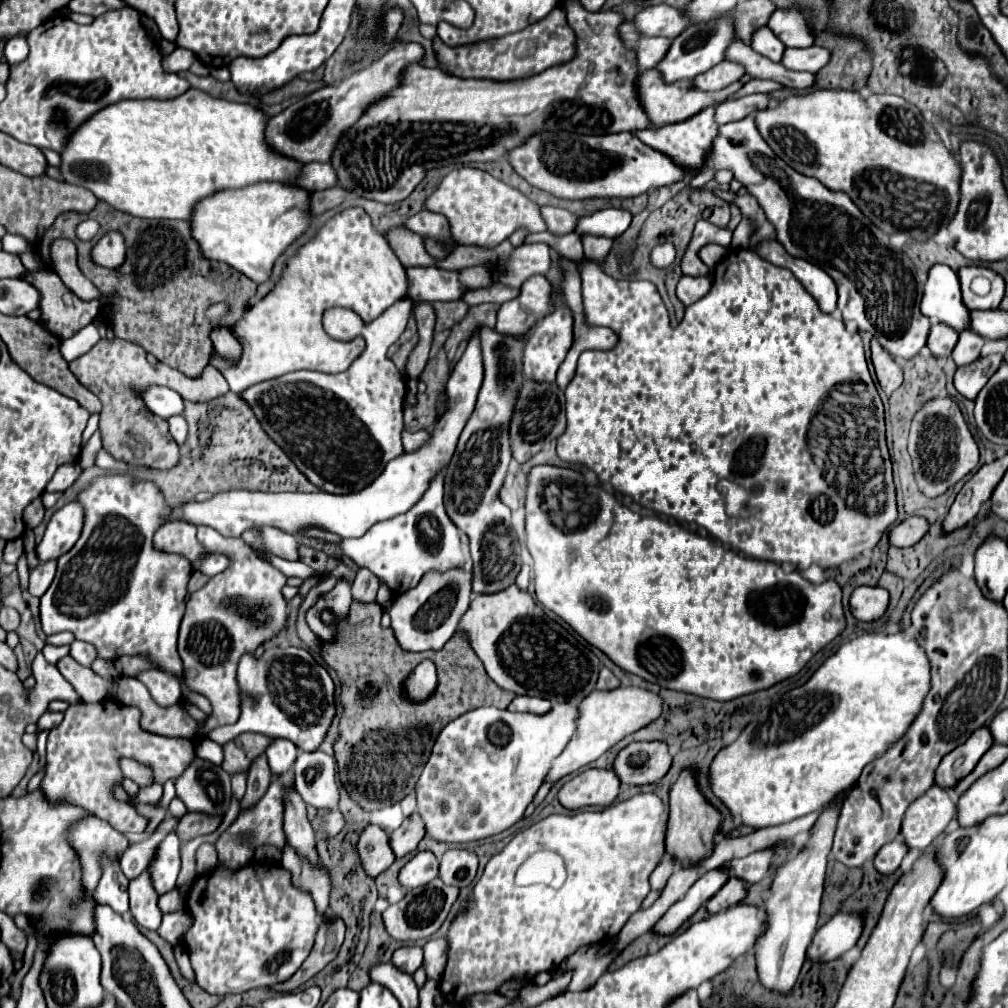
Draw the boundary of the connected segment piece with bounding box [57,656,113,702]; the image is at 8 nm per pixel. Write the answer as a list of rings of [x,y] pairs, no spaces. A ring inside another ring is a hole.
[[[65,656],[61,662],[57,662],[57,668],[83,702],[101,702],[111,696],[113,684],[95,674],[91,668],[77,664],[71,656]]]

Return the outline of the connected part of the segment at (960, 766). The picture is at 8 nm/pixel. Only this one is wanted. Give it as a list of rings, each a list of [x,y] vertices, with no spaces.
[[[987,726],[973,732],[973,736],[959,746],[955,752],[947,754],[937,768],[937,784],[945,788],[953,788],[961,778],[965,778],[981,760],[981,756],[993,746],[993,736]]]

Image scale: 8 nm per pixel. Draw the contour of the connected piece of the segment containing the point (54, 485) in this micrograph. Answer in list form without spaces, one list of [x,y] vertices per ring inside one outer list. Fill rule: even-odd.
[[[63,464],[57,468],[57,472],[53,474],[53,478],[47,484],[47,492],[65,492],[83,472],[83,468],[79,464]]]

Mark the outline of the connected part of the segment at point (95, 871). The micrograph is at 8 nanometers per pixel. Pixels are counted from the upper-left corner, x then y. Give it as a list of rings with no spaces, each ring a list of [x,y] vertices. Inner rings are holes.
[[[97,816],[77,820],[71,826],[71,832],[67,832],[67,844],[71,844],[81,864],[81,882],[85,894],[93,892],[95,884],[99,882],[99,852],[119,858],[129,846],[125,836]]]

